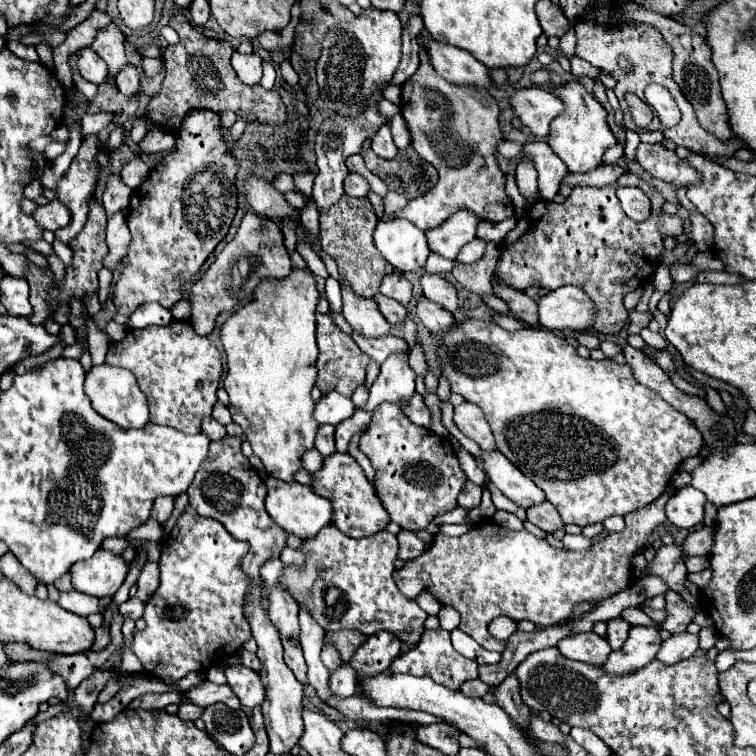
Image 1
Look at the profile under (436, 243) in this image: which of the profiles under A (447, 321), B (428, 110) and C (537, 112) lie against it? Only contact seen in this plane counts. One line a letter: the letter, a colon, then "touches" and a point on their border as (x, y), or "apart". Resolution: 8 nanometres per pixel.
A: apart
B: touches (452, 215)
C: apart

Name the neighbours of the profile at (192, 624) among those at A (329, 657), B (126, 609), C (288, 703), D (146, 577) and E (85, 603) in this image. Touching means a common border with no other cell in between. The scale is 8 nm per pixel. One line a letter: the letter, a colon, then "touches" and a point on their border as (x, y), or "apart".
A: apart
B: touches (143, 609)
C: touches (245, 612)
D: touches (158, 583)
E: apart

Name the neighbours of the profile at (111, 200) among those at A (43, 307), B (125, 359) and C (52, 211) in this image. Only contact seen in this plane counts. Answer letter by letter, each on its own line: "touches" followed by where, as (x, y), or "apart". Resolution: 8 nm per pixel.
A: touches (104, 209)
B: apart
C: apart

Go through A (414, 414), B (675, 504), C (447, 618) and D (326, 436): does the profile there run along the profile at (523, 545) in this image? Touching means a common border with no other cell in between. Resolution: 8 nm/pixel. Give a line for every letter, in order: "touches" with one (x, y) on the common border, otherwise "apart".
A: apart
B: touches (665, 504)
C: touches (456, 610)
D: apart

